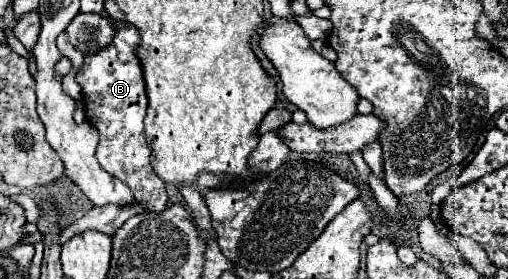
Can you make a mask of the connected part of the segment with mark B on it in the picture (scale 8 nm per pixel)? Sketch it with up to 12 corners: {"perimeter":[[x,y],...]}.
{"perimeter":[[112,18],[112,42],[76,74],[96,158],[148,212],[166,186],[142,130],[140,34]]}

